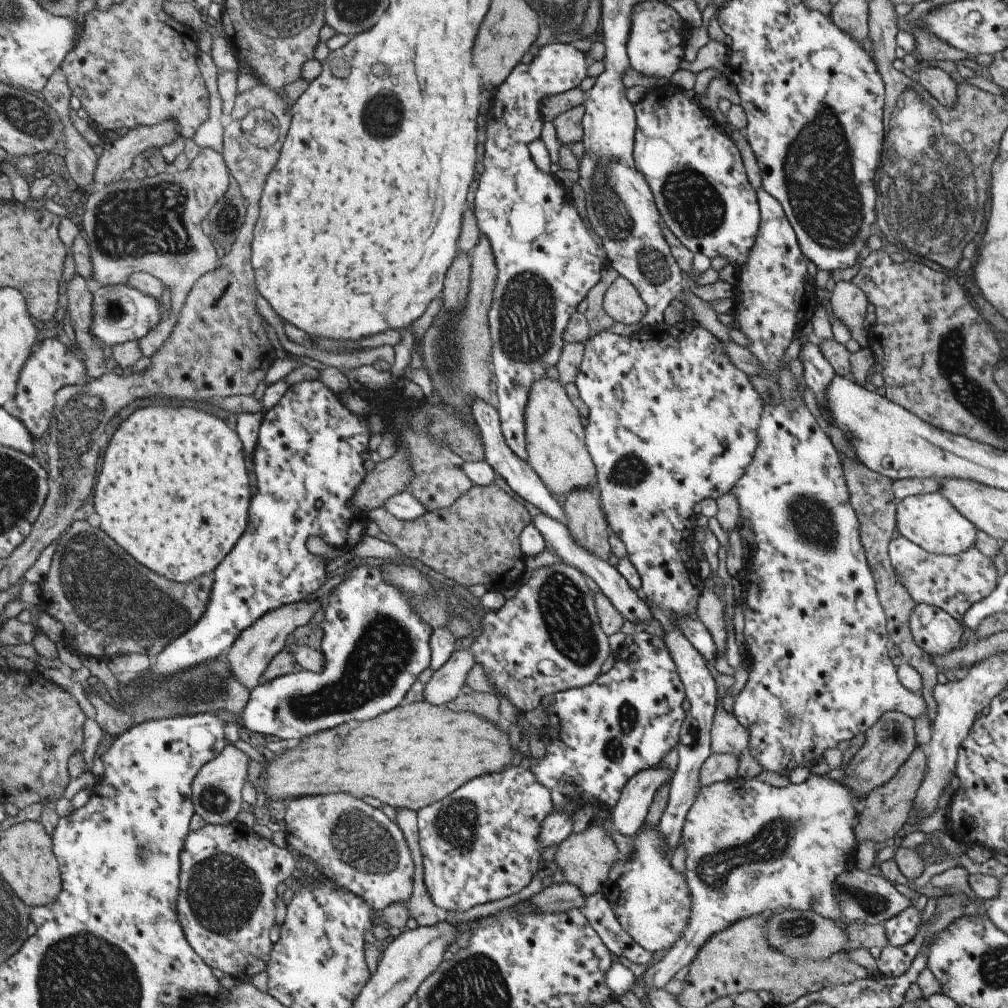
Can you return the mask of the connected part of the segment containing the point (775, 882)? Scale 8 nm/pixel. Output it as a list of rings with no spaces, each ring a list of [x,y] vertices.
[[[810,774],[810,777],[800,784],[788,784],[784,787],[775,787],[771,784],[762,782],[758,777],[753,777],[750,780],[744,779],[744,777],[736,777],[727,781],[720,781],[711,784],[710,786],[704,786],[698,792],[697,799],[690,807],[684,826],[682,826],[681,842],[686,851],[684,878],[686,878],[686,884],[688,884],[688,890],[690,890],[690,918],[688,918],[688,926],[682,930],[682,936],[676,940],[664,954],[664,958],[660,962],[648,967],[643,974],[644,992],[646,996],[649,996],[649,992],[663,988],[673,978],[674,974],[689,966],[689,964],[696,958],[698,952],[711,936],[726,930],[728,926],[736,924],[738,920],[744,920],[744,918],[752,918],[752,916],[760,916],[760,914],[772,914],[772,912],[780,907],[787,908],[788,910],[801,910],[802,912],[815,912],[822,918],[828,918],[828,920],[834,920],[834,922],[845,923],[844,914],[840,910],[840,904],[834,896],[834,882],[836,878],[846,871],[853,864],[855,849],[858,842],[855,839],[853,826],[857,822],[857,816],[859,815],[859,799],[858,796],[852,794],[852,790],[848,786],[844,786],[842,782],[836,782],[836,780],[825,777],[818,774]]]

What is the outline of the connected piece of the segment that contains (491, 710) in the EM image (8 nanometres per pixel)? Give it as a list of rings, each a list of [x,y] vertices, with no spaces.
[[[474,691],[472,694],[461,693],[454,700],[445,705],[454,712],[474,712],[481,718],[490,720],[492,724],[498,725],[500,722],[500,699],[491,693],[479,693]]]

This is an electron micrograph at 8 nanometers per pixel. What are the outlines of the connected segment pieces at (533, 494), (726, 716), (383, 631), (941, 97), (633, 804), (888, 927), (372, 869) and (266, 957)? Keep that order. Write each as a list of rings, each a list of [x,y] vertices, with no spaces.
[[[476,398],[476,400],[472,400],[472,412],[470,412],[470,417],[479,432],[485,450],[485,461],[492,466],[494,472],[502,476],[511,490],[518,494],[524,501],[534,504],[534,506],[540,508],[545,515],[554,517],[557,521],[566,525],[566,514],[564,514],[562,506],[558,504],[558,500],[556,500],[552,493],[544,486],[544,482],[540,480],[540,477],[532,470],[532,467],[527,462],[524,462],[524,460],[520,460],[506,444],[504,435],[502,434],[496,405],[492,403],[486,404],[486,402],[482,402],[482,400]]]
[[[723,699],[718,700],[711,726],[711,752],[714,755],[726,753],[741,756],[749,750],[750,734],[748,734],[748,728],[744,728],[734,718],[733,713],[725,710]]]
[[[357,561],[344,570],[348,573],[348,576],[332,589],[332,594],[330,594],[330,598],[326,601],[324,619],[321,622],[324,638],[322,638],[320,649],[325,660],[324,670],[322,672],[312,672],[306,669],[300,670],[300,672],[292,671],[253,688],[251,699],[248,700],[241,714],[243,728],[268,736],[278,736],[282,740],[302,740],[311,734],[346,724],[346,722],[370,720],[383,712],[388,712],[398,707],[408,690],[412,688],[412,684],[416,682],[418,676],[430,666],[430,634],[432,634],[433,630],[426,622],[422,622],[422,618],[414,612],[414,608],[410,606],[410,598],[406,598],[396,586],[388,584],[382,578],[382,570],[380,570],[379,566],[367,566],[364,561]]]
[[[925,68],[919,73],[920,84],[934,97],[942,106],[952,108],[956,104],[956,83],[944,70],[940,68]]]
[[[661,762],[656,768],[646,768],[632,776],[612,810],[612,827],[622,836],[635,836],[648,816],[656,791],[662,784],[671,782],[672,776],[674,770],[664,768]]]
[[[915,905],[908,906],[904,912],[900,912],[898,916],[893,916],[887,920],[884,925],[884,932],[888,938],[888,946],[892,948],[900,948],[908,944],[912,940],[922,922],[922,912],[916,910]]]
[[[344,792],[310,794],[291,800],[284,822],[286,822],[285,832],[288,834],[287,846],[290,846],[291,850],[298,851],[300,856],[310,860],[312,864],[318,864],[321,877],[354,892],[377,914],[391,904],[397,902],[406,904],[410,900],[414,860],[400,826],[397,822],[392,822],[381,808],[374,808],[362,799]]]
[[[232,821],[225,825],[206,825],[195,831],[190,831],[184,839],[184,846],[180,852],[180,882],[177,898],[177,917],[184,931],[188,944],[192,950],[202,958],[202,960],[211,968],[218,968],[230,976],[235,976],[244,982],[250,982],[252,977],[259,972],[264,972],[270,962],[270,953],[272,950],[272,941],[270,941],[270,930],[274,926],[276,918],[277,886],[283,880],[294,874],[296,862],[288,848],[278,848],[272,841],[259,836],[252,827],[248,827],[239,821]]]

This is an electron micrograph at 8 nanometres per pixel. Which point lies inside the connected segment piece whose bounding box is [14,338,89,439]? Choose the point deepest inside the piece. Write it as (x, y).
(52, 366)

